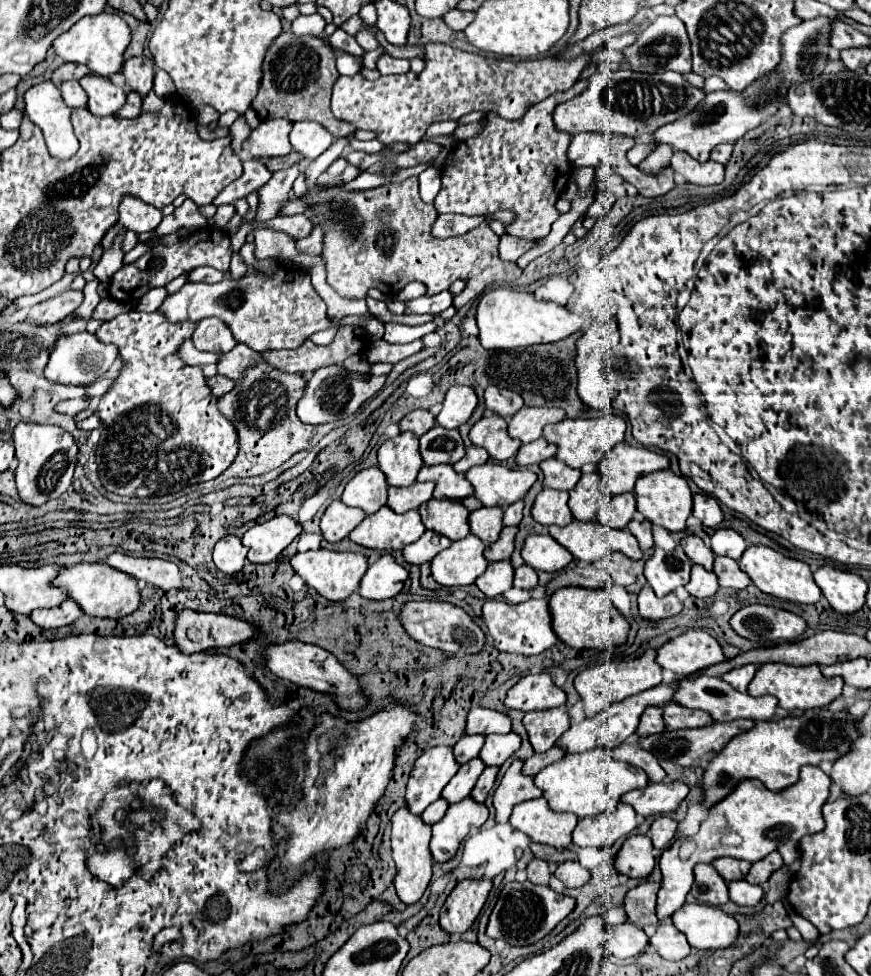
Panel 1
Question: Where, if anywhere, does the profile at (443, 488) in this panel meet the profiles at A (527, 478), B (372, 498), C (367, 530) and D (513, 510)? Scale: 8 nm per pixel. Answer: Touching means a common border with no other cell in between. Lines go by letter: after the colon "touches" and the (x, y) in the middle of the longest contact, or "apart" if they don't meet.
A: touches (470, 483)
B: apart
C: apart
D: apart

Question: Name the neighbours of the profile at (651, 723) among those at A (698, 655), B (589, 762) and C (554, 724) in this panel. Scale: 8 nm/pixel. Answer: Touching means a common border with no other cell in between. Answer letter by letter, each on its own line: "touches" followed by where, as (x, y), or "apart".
A: apart
B: apart
C: apart

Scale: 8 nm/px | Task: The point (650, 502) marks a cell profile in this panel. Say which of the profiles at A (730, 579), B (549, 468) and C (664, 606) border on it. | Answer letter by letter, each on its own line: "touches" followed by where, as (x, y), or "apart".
A: apart
B: apart
C: apart

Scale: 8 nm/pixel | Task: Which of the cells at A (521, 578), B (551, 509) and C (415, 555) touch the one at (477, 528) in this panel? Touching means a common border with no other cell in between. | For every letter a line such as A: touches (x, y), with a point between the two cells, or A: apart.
A: apart
B: apart
C: apart

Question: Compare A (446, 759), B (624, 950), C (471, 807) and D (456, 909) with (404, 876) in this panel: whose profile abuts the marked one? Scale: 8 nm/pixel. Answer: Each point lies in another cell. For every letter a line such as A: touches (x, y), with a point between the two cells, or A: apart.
A: touches (412, 812)
B: apart
C: touches (429, 844)
D: apart

